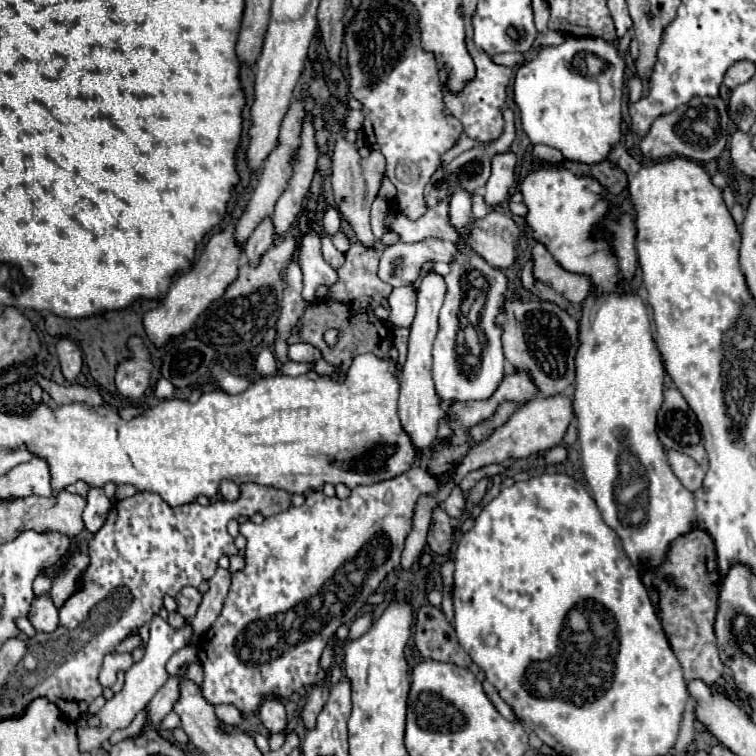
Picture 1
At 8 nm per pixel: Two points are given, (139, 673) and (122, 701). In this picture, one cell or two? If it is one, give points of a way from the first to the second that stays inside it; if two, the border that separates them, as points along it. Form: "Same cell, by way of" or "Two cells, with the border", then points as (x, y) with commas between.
Same cell, by way of (132, 688)

